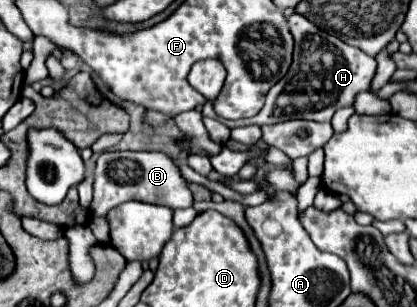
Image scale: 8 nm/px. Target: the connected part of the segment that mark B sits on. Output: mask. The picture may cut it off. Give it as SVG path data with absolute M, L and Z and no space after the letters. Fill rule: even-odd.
M104 151L94 169L94 199L116 199L126 203L130 199L166 205L170 209L192 207L194 199L172 157L158 151Z

